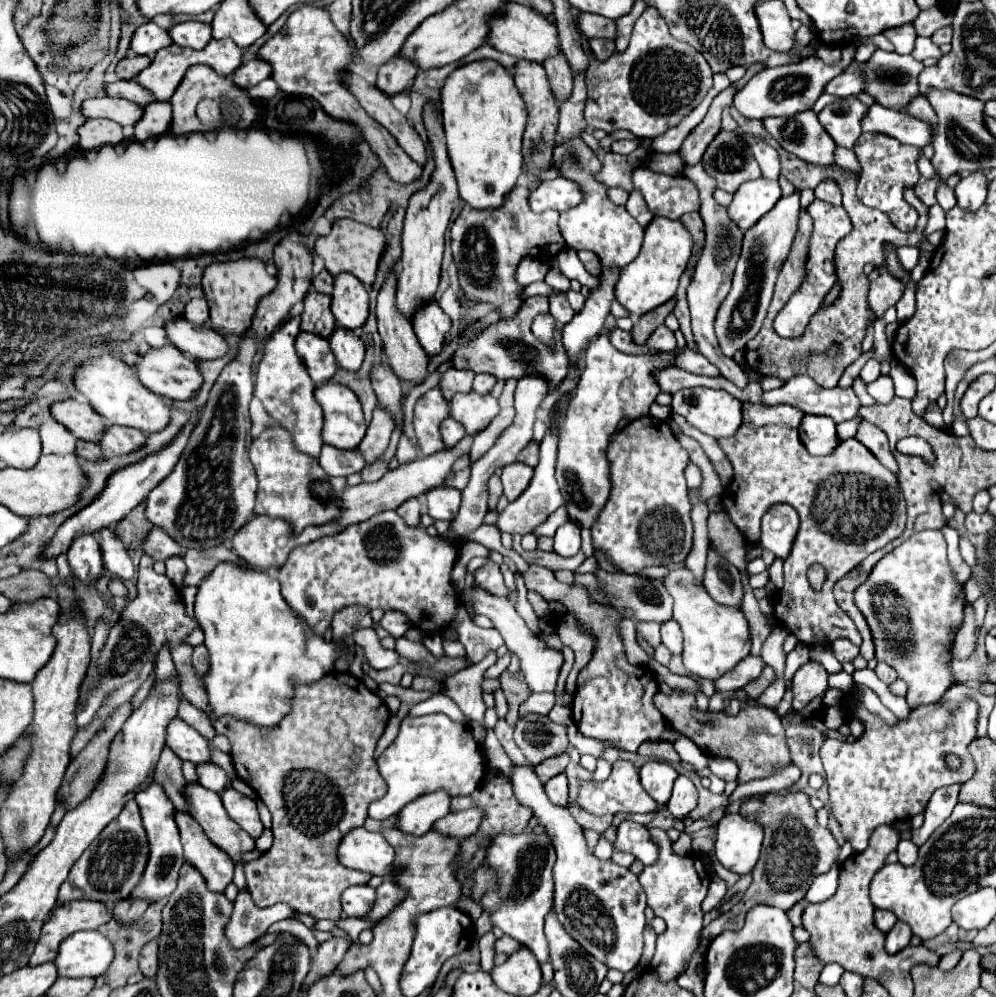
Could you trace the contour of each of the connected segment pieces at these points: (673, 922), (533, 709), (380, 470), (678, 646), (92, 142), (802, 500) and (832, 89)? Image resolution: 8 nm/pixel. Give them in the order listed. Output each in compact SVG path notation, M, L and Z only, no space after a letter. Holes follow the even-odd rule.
M650 829L650 833L660 847L660 857L656 865L646 867L638 877L648 895L648 907L652 907L654 915L662 917L668 925L668 929L662 935L658 935L652 969L660 975L662 981L670 981L684 969L684 965L690 963L690 957L698 947L698 939L702 931L702 917L704 917L702 901L708 895L710 877L698 855L680 857L672 851L672 843L666 831Z
M532 693L528 701L520 705L520 715L524 713L538 713L538 715L548 715L550 709L556 705L556 693Z
M378 459L376 463L372 463L372 465L368 465L368 467L364 467L364 469L362 469L362 481L364 481L364 483L378 481L386 471L388 471L388 467L384 465L384 461L382 461L382 459Z
M674 619L662 623L662 643L670 649L672 655L682 653L682 629Z
M88 119L80 129L80 147L86 151L100 149L104 145L118 145L124 141L122 127L108 119Z
M744 405L744 421L736 435L718 439L722 451L734 465L734 477L722 495L722 507L742 537L754 545L760 540L764 513L777 503L792 505L800 515L800 531L794 551L784 561L786 583L772 599L776 619L804 645L828 645L840 637L860 645L862 637L854 621L838 607L832 587L870 553L902 535L906 503L896 475L884 469L856 439L842 441L830 455L812 457L804 449L798 433L804 415L790 405ZM812 563L826 567L828 577L820 591L814 591L806 579Z
M858 67L856 71L846 71L836 79L832 79L826 85L826 93L836 97L850 97L864 93L864 67Z

